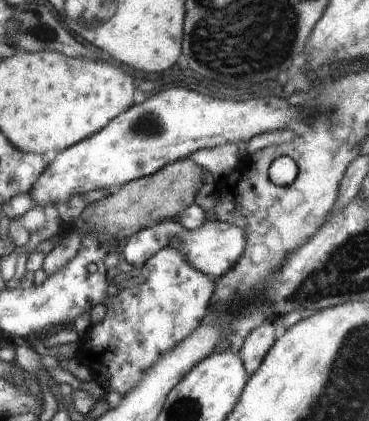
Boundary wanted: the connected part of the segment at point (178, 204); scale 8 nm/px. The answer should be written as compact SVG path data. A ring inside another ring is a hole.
M190 158L176 160L166 164L155 174L139 177L137 180L115 187L113 192L98 201L87 204L80 212L79 218L68 225L70 222L62 223L62 233L54 236L51 240L55 247L65 241L65 237L71 232L77 234L95 234L99 240L109 242L118 249L117 256L121 256L127 240L140 230L156 225L167 219L174 219L186 208L195 203L195 196L203 185L201 178L203 170Z

